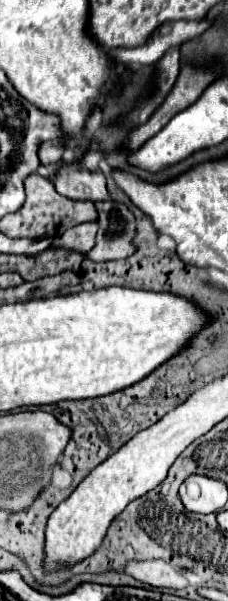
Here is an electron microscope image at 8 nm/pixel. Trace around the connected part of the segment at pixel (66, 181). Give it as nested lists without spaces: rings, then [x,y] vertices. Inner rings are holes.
[[[86,153],[82,163],[72,163],[64,167],[58,177],[54,179],[56,191],[70,199],[80,201],[100,201],[108,199],[106,189],[106,177],[98,169],[98,161],[102,159],[102,153]]]

